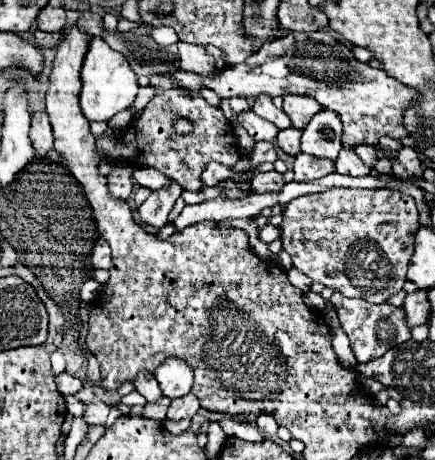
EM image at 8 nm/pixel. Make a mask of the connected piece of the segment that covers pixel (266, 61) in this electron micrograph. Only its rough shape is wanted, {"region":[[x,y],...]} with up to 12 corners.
{"region":[[291,32],[217,74],[169,72],[187,96],[311,96],[345,148],[407,136],[417,90],[329,32]]}

